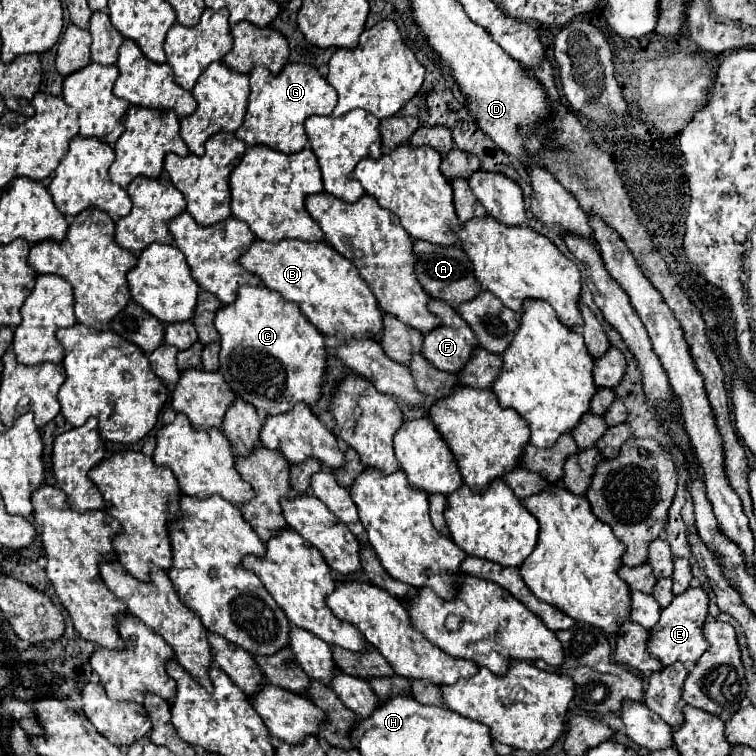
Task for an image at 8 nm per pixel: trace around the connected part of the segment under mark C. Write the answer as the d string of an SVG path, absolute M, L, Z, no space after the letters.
M257 285L257 287L241 287L237 291L237 299L231 305L221 305L219 311L215 313L215 329L219 331L219 343L221 343L221 353L219 353L219 373L225 377L233 393L257 409L277 415L291 411L295 403L303 401L307 405L315 403L321 395L321 383L325 375L325 343L323 343L323 333L311 325L297 305L283 301L277 293L271 289Z

